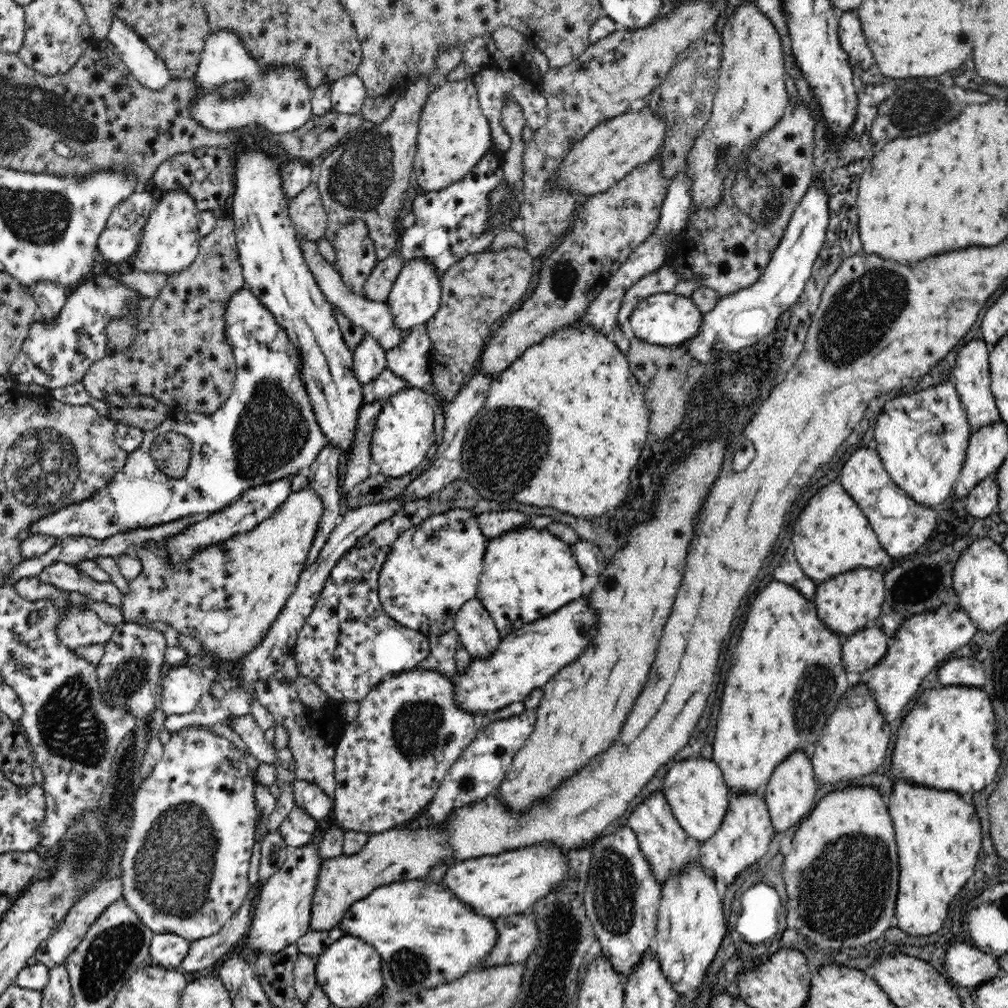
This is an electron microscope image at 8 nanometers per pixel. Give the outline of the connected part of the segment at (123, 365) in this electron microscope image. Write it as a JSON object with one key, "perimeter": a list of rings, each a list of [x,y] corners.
{"perimeter":[[[218,219],[216,226],[200,239],[199,251],[192,264],[168,277],[145,318],[139,320],[133,343],[126,350],[106,355],[89,366],[82,383],[90,396],[102,400],[113,391],[122,394],[138,393],[153,396],[176,414],[214,415],[232,394],[237,370],[235,356],[224,335],[224,308],[228,298],[245,285],[236,248],[234,223],[232,219]]]}

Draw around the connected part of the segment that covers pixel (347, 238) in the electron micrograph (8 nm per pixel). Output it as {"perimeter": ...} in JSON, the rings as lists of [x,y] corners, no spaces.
{"perimeter":[[[364,221],[346,223],[332,243],[336,253],[335,269],[341,274],[344,284],[358,296],[365,296],[364,285],[375,267],[376,251],[368,238]]]}

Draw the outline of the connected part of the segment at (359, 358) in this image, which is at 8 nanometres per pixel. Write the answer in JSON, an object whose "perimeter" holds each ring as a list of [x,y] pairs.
{"perimeter":[[[366,334],[362,342],[352,352],[352,372],[360,386],[371,383],[384,372],[386,366],[384,350],[380,344]]]}

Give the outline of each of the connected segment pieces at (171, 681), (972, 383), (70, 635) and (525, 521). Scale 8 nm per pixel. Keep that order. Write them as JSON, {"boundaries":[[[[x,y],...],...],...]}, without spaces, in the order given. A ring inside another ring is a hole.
{"boundaries":[[[[184,663],[181,666],[172,666],[169,672],[162,677],[163,713],[188,714],[196,710],[198,701],[202,699],[205,688],[202,687],[202,674],[192,666]]],[[[972,340],[970,344],[966,344],[958,352],[956,364],[954,364],[954,372],[952,372],[952,381],[960,397],[962,408],[966,411],[967,420],[972,432],[978,432],[982,428],[988,428],[988,426],[998,424],[1001,421],[1000,413],[994,402],[994,395],[992,395],[990,386],[989,350],[984,340]]],[[[72,605],[57,624],[56,632],[62,645],[76,651],[80,646],[107,643],[112,638],[113,629],[113,626],[100,624],[94,611],[80,611]]],[[[519,510],[487,511],[477,515],[484,536],[498,538],[506,532],[529,529],[532,514]]]]}

